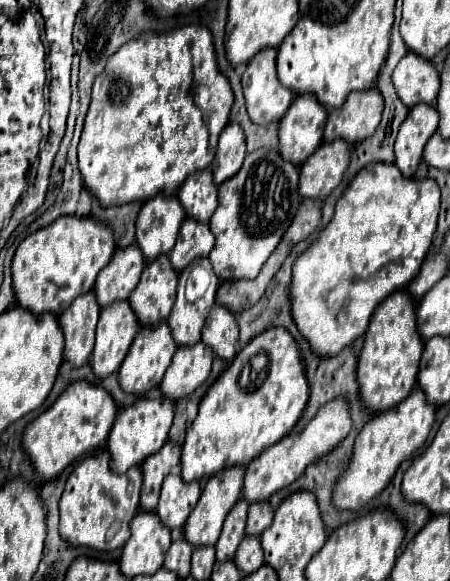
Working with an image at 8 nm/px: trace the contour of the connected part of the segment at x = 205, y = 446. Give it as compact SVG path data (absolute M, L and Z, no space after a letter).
M269 328L261 332L235 356L231 366L217 378L217 382L209 388L209 392L201 400L199 414L187 428L185 444L181 450L183 480L193 482L209 478L211 474L217 474L227 466L245 466L247 462L251 462L251 458L257 458L263 450L279 442L295 428L307 400L309 400L309 384L305 378L299 348L291 338L291 334L287 334L287 330L283 328Z

